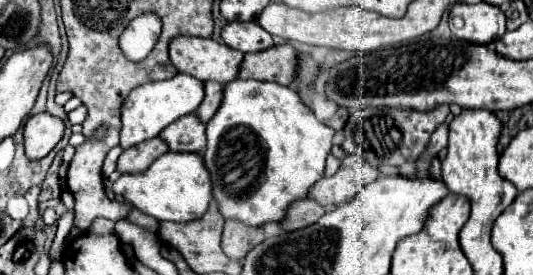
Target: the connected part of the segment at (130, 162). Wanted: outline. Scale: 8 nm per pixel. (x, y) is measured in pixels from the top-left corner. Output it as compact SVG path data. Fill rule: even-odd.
M159 136L157 138L151 138L151 140L145 140L133 148L127 148L121 156L119 156L119 162L117 162L117 170L121 174L129 172L143 172L149 168L149 164L153 160L157 160L161 154L165 154L169 150L169 146L165 144L165 140L161 140Z

